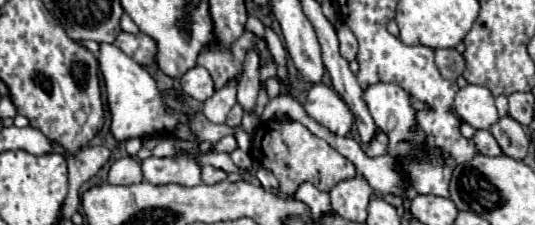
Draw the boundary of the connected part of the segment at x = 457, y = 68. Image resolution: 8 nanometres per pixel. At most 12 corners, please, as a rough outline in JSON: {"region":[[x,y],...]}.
{"region":[[436,49],[436,65],[444,79],[456,81],[464,57],[456,49]]}

